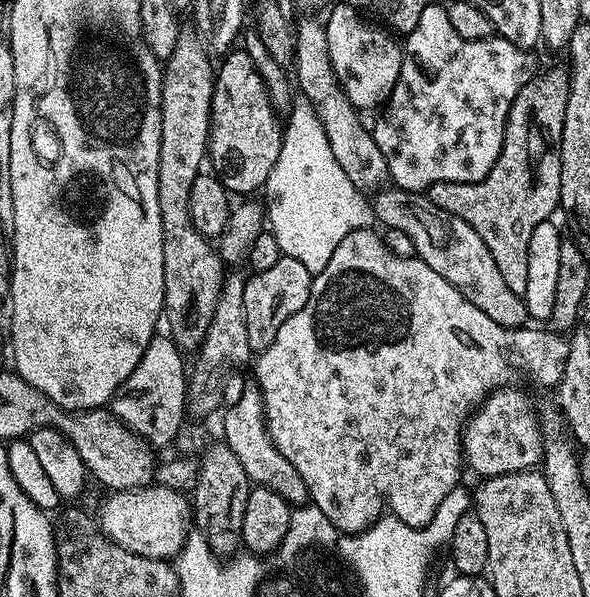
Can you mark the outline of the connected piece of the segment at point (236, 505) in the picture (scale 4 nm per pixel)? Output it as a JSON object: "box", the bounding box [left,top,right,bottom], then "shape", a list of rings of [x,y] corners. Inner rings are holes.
{"box":[191,442,250,557],"shape":[[[217,442],[199,456],[197,482],[191,489],[191,520],[219,557],[232,557],[242,547],[243,510],[247,510],[250,487],[247,470],[243,470],[239,458],[235,458],[231,446]]]}

